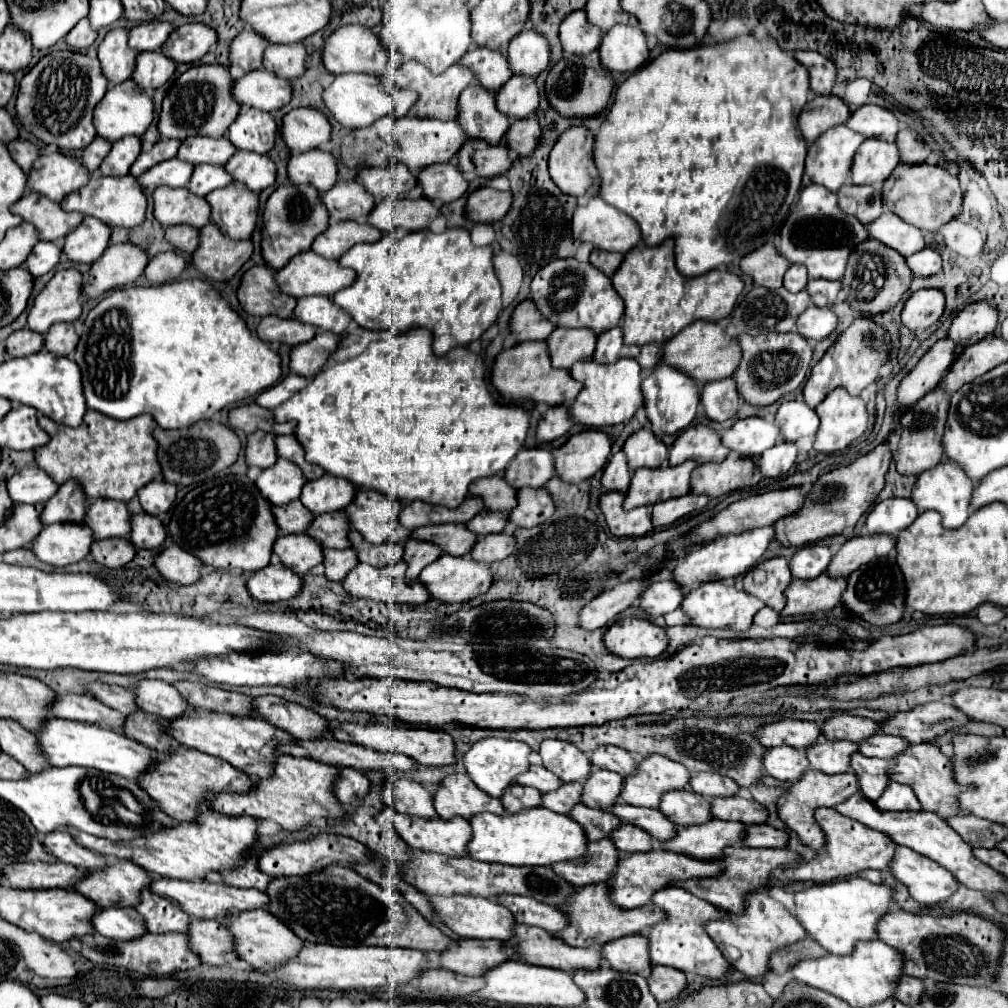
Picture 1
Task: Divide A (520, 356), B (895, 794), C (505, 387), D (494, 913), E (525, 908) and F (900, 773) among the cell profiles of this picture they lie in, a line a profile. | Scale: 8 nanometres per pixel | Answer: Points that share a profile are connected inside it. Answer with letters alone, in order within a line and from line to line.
A C
B
D
E
F

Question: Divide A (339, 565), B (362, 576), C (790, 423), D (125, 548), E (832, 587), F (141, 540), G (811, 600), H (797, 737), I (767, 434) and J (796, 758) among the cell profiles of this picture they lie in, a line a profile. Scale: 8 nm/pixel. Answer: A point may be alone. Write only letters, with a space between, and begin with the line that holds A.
A
B
C
D
E G
F
H
I
J

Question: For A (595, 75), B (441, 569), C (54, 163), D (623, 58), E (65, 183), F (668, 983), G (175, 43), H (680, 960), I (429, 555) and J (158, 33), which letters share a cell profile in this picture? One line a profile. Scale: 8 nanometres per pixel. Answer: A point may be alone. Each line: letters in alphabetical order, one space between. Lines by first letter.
A
B
C E
D
F
G
H
I
J

